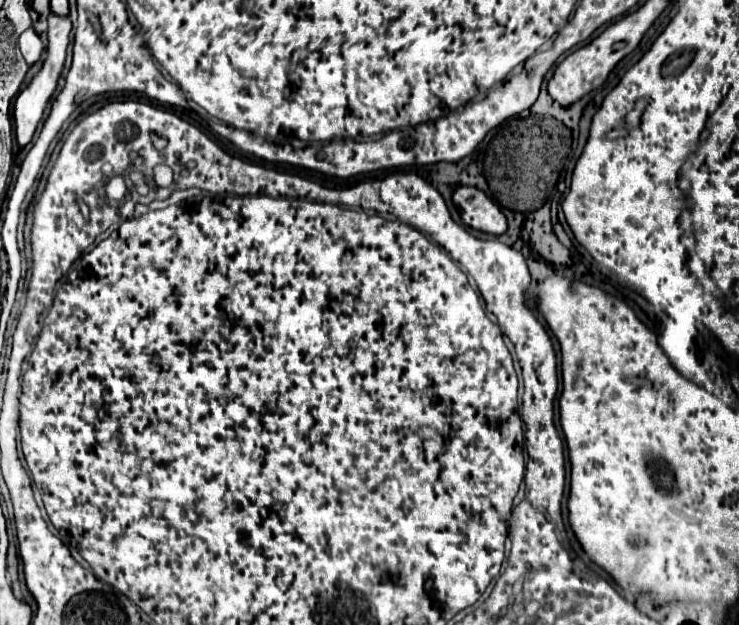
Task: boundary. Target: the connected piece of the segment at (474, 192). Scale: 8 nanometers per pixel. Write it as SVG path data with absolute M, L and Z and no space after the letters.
M459 187L453 193L453 203L471 229L491 235L503 235L507 231L507 219L501 209L477 187Z

